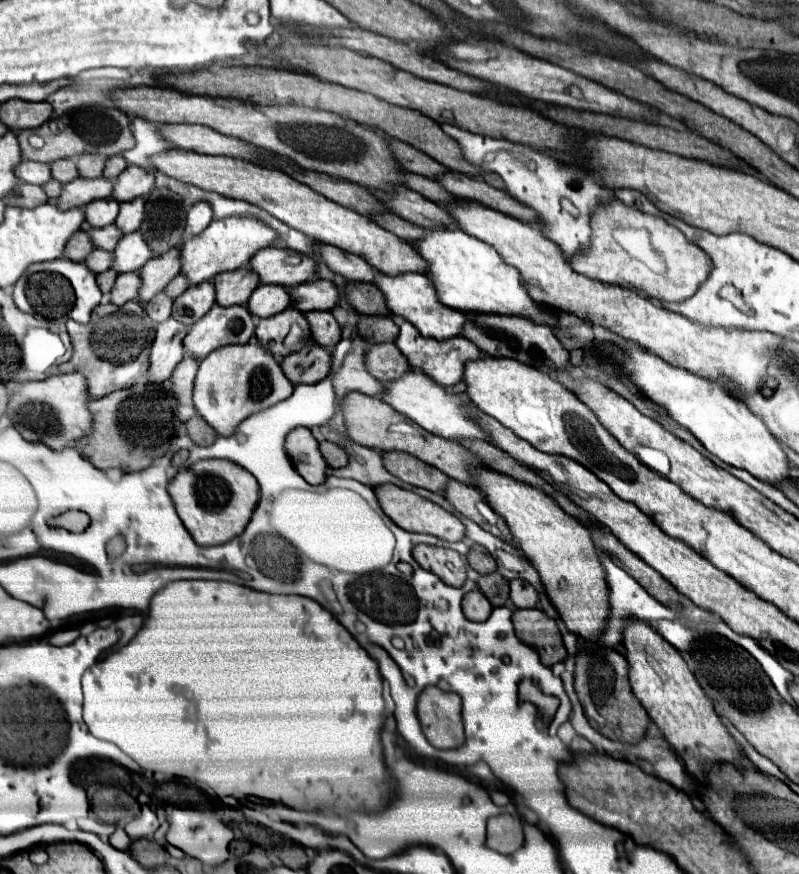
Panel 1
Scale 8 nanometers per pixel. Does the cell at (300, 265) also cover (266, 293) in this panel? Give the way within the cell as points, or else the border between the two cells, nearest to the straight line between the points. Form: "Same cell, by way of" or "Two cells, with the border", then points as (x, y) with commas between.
Two cells, with the border (261, 283), (280, 284), (280, 286), (285, 286), (289, 289)

